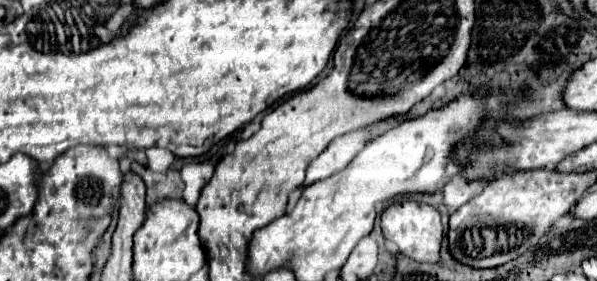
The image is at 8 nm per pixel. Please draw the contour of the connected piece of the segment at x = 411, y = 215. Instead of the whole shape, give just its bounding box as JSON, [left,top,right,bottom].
[380,199,442,263]

